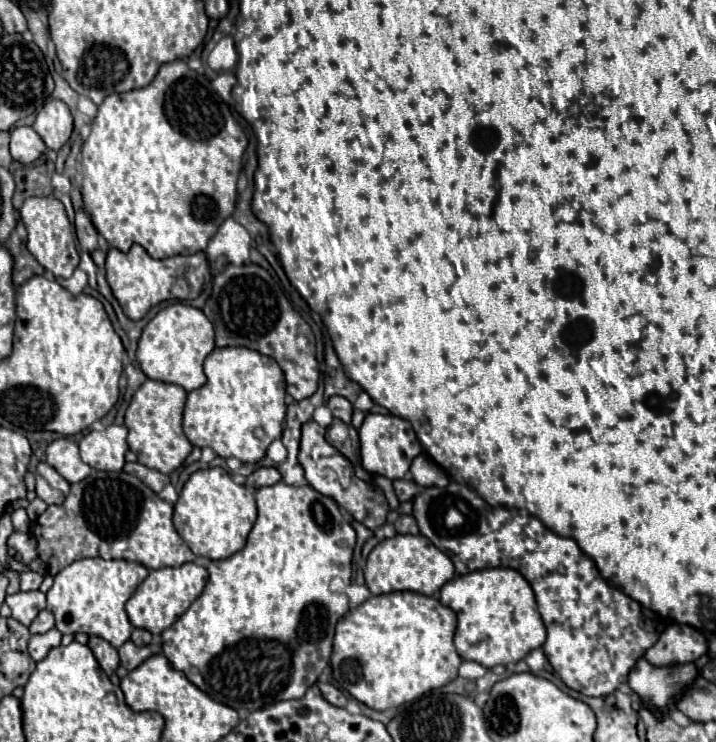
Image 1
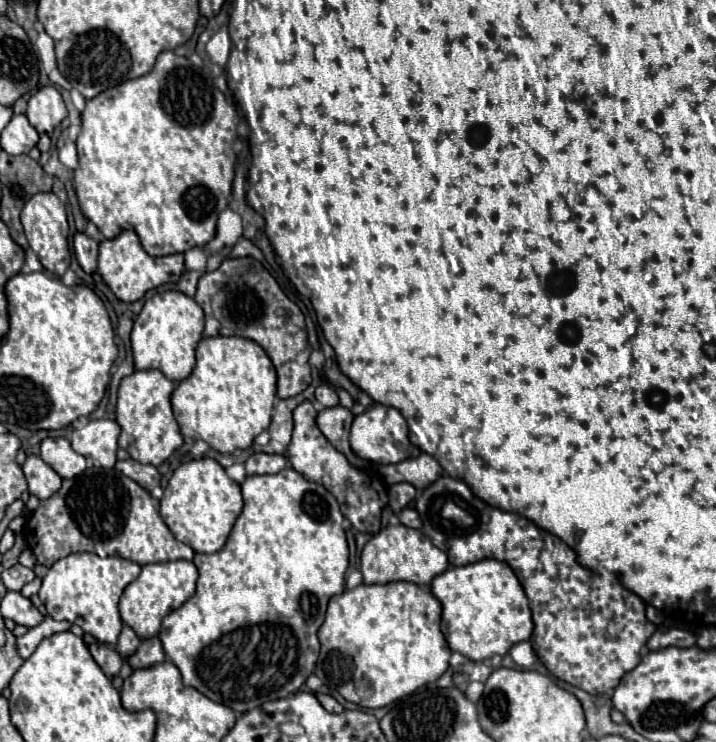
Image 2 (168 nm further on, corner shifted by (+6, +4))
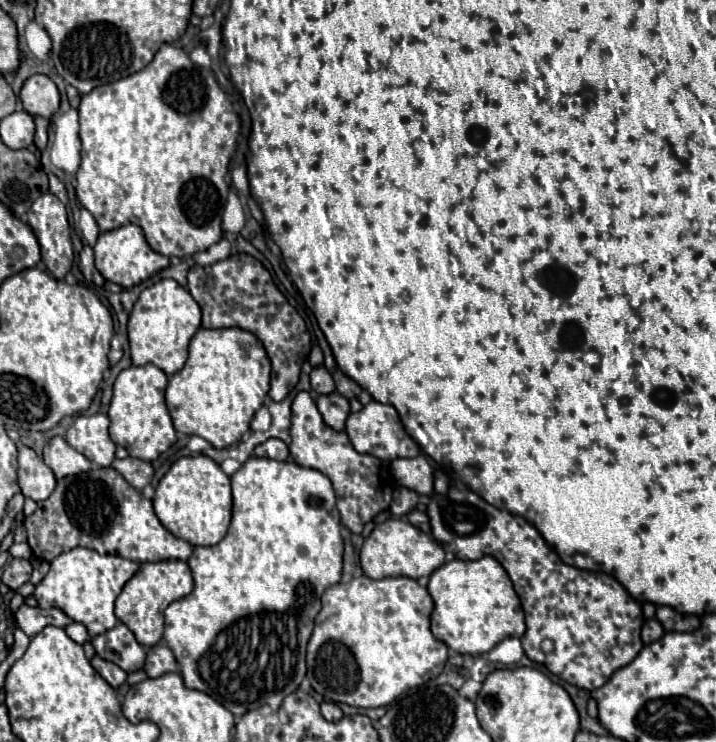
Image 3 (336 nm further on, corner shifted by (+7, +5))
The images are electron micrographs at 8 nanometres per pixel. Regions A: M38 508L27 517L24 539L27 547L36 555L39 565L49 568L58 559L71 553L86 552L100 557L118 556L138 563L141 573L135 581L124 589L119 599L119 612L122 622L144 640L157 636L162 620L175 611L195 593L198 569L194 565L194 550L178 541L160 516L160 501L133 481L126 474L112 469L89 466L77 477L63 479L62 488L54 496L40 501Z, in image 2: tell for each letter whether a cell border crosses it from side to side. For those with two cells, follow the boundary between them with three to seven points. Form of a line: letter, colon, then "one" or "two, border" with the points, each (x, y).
A: two, border (192, 561), (180, 558), (149, 562), (141, 566)

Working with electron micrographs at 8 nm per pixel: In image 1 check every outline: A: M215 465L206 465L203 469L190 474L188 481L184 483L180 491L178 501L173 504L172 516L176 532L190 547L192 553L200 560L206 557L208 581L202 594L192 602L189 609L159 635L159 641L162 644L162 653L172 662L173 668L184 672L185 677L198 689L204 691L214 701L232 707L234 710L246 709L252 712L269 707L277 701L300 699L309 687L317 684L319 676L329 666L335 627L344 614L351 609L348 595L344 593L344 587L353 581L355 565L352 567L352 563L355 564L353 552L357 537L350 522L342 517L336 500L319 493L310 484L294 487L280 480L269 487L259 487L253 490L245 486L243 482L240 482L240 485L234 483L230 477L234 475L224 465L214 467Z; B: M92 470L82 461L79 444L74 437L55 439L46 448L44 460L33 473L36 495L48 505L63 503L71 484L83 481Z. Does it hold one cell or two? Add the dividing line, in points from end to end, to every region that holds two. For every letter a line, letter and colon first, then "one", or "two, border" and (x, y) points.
A: two, border (255, 490), (256, 518), (247, 533), (245, 543), (225, 558), (207, 561)
B: two, border (43, 460), (50, 464), (70, 484)

